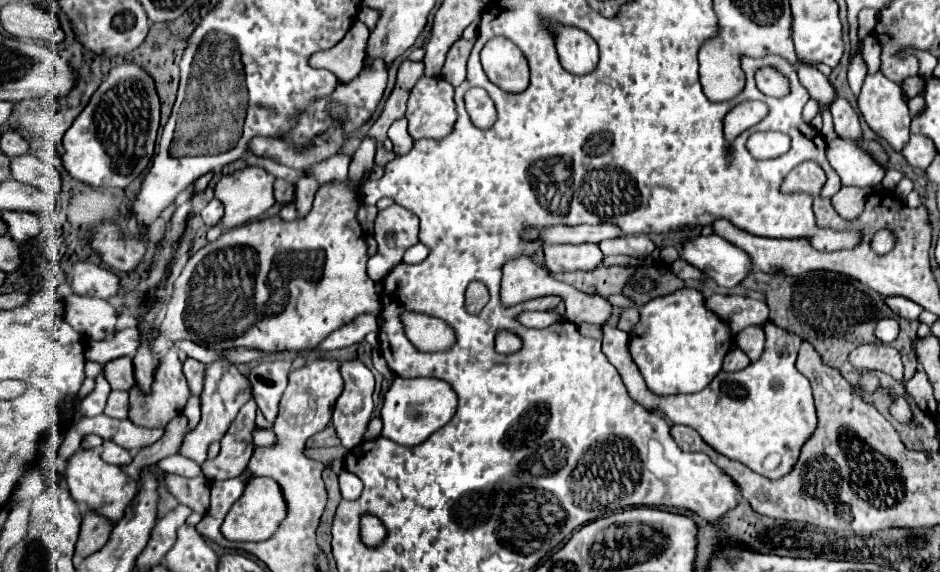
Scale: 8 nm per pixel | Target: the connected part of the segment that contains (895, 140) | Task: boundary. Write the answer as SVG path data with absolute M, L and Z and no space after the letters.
M875 72L875 74L867 74L861 94L859 94L859 110L865 118L865 122L871 126L871 130L887 140L891 144L891 148L901 150L903 144L909 140L909 124L911 124L911 112L907 108L907 100L903 96L903 90L899 84L895 84L893 80L887 80L887 76L883 76L883 72Z

